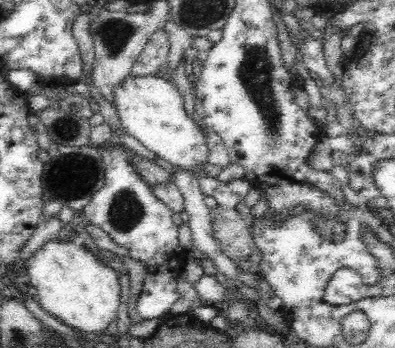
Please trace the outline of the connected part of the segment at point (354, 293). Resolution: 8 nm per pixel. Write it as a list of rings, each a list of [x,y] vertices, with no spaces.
[[[340,268],[326,286],[323,299],[328,304],[342,306],[368,297],[368,292],[370,287],[364,284],[356,271]]]

